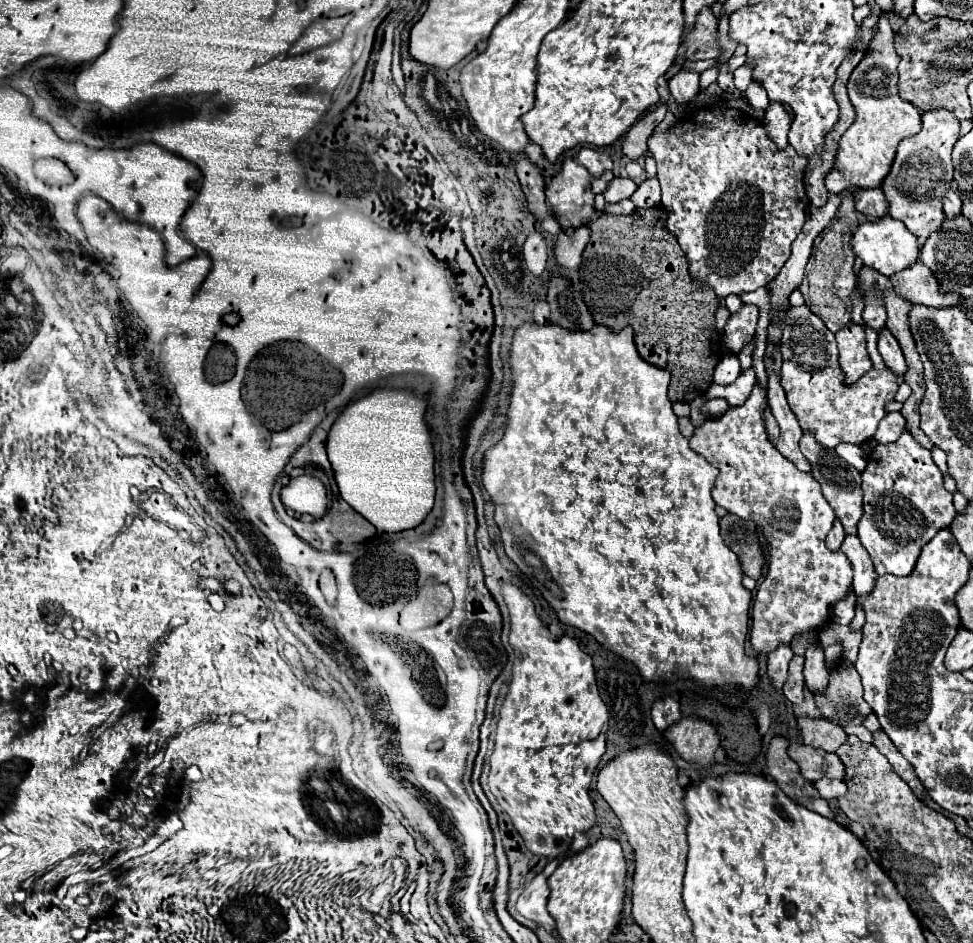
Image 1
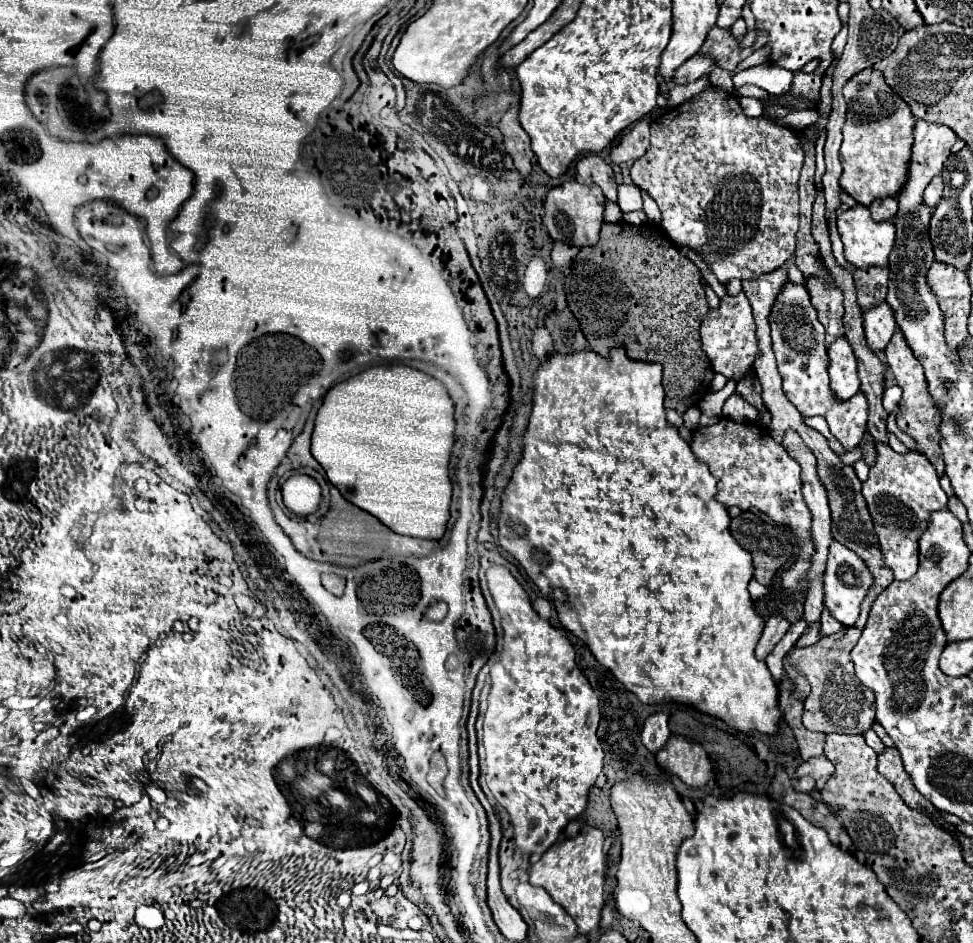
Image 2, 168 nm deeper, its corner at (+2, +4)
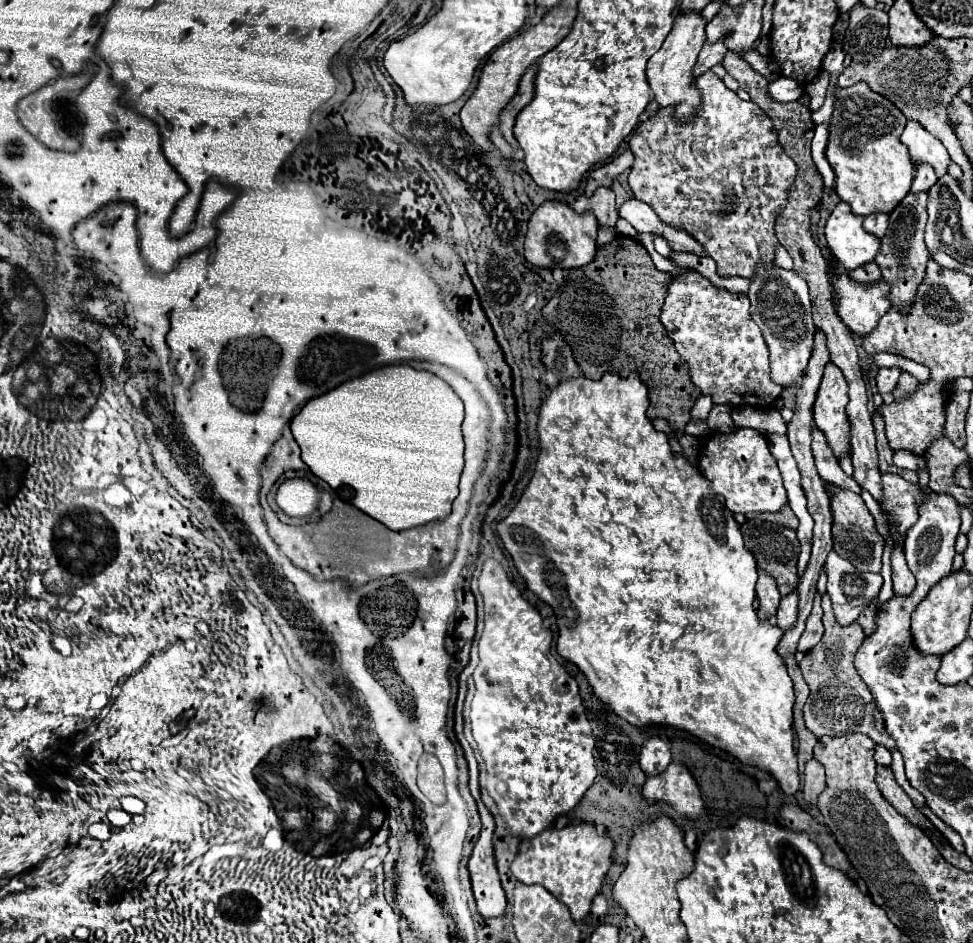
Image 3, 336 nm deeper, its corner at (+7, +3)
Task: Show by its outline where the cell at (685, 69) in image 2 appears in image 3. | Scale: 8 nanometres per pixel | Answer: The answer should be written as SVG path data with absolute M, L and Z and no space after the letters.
M705 41L705 43L703 43L703 49L701 49L701 53L699 53L697 65L695 65L695 77L703 75L703 73L709 71L713 65L721 63L725 53L727 53L727 47L723 45L723 41L717 41L717 43Z

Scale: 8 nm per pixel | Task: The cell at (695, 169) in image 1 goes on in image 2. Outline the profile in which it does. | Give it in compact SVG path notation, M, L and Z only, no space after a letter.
M708 86L704 92L696 94L694 98L690 98L688 102L680 104L678 108L658 116L654 122L652 122L652 136L650 136L650 148L646 150L644 156L640 156L634 166L630 168L630 176L634 180L636 186L644 188L658 204L660 212L662 212L662 228L666 230L666 234L680 246L688 246L692 248L696 254L702 256L702 260L708 264L708 268L714 272L714 276L722 282L722 284L728 284L730 280L738 278L738 280L756 280L760 278L762 274L768 274L776 268L780 268L788 256L794 254L794 248L796 248L796 232L798 232L798 176L800 176L800 170L802 170L802 164L804 164L804 148L800 146L800 140L798 136L784 128L784 126L778 126L774 122L770 122L768 118L760 116L760 118L750 118L742 112L736 96L716 88L716 86Z

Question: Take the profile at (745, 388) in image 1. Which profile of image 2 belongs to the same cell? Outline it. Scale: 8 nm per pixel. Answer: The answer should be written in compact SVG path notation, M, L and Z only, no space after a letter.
M734 392L724 408L722 408L722 414L730 420L746 420L746 422L756 422L758 420L758 410L754 406L750 406L738 392Z

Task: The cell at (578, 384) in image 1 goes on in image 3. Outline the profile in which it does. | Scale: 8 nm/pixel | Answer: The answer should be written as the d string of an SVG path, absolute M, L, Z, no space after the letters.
M607 373L607 377L603 377L601 381L577 377L563 381L559 383L559 387L551 389L539 413L541 455L537 459L533 479L525 487L523 497L515 505L511 515L497 525L499 537L507 553L511 555L519 575L527 581L527 587L547 605L551 605L557 615L557 653L583 671L595 697L601 703L605 703L615 715L629 721L641 731L647 731L653 725L667 725L687 731L707 745L731 753L741 763L771 773L783 793L793 795L799 789L797 757L793 751L795 691L793 681L787 675L785 661L777 653L777 643L781 641L783 631L771 621L761 621L753 609L757 563L751 551L745 547L739 523L725 507L723 495L717 495L707 477L703 477L697 467L689 465L685 457L671 453L667 435L657 433L653 429L653 423L647 419L647 405L647 387L635 375L619 379L613 373Z

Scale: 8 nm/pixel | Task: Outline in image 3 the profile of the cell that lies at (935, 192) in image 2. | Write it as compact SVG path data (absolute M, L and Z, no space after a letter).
M919 163L917 165L917 171L915 171L915 179L913 179L911 193L929 191L929 187L933 187L935 181L937 181L937 175L935 175L933 167L929 163Z

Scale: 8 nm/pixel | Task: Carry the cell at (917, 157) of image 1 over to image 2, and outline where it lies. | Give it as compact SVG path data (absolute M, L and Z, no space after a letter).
M918 120L916 128L914 128L914 144L912 144L912 156L908 162L908 178L906 184L902 186L902 190L898 192L896 200L898 200L898 212L892 216L892 220L898 220L902 216L906 216L908 212L924 206L924 188L930 184L930 180L934 176L938 176L942 172L942 164L948 158L952 146L956 142L956 134L942 124L934 124L934 122L926 122L926 120Z

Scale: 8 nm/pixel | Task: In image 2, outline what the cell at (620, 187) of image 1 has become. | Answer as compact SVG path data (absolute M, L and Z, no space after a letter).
M618 184L618 206L622 212L642 210L640 188L636 184Z

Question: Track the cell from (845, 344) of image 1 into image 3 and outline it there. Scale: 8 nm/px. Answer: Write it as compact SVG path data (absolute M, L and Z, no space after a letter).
M827 363L821 387L817 391L817 401L813 405L813 419L819 431L825 433L827 445L833 449L833 455L839 457L851 457L851 445L849 445L849 419L845 413L845 405L849 401L847 397L847 383L843 381L843 375L835 365Z

